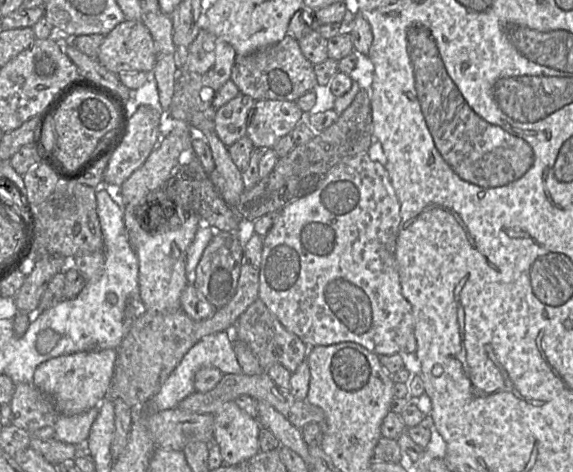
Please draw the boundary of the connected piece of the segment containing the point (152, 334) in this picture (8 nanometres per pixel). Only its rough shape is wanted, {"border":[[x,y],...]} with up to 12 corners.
{"border":[[263,237],[244,246],[235,295],[210,318],[140,310],[106,398],[145,405],[198,341],[259,298]]}

